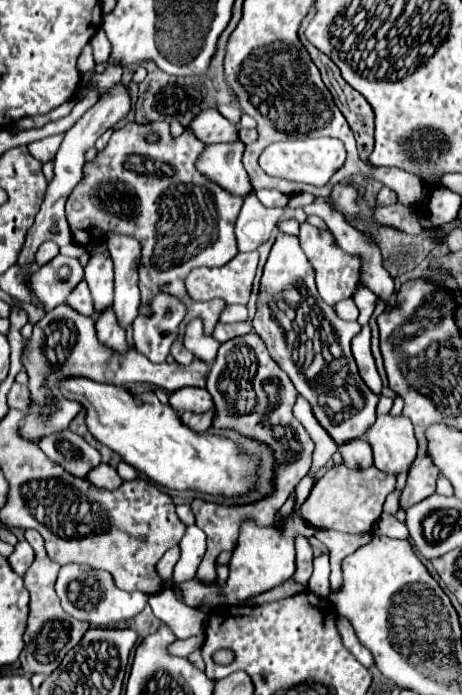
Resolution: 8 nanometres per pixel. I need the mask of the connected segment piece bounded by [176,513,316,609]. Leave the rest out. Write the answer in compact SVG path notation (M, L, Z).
M288 513L280 527L260 527L254 523L254 519L250 521L242 521L240 527L240 541L234 549L234 555L230 559L230 577L226 579L226 585L220 589L220 585L214 583L202 583L200 579L192 579L192 581L184 581L184 583L176 583L176 589L182 595L182 601L190 607L202 607L202 603L206 603L210 609L216 609L218 605L240 605L242 601L246 601L248 597L260 595L268 589L274 589L278 585L282 585L286 579L290 579L296 571L296 551L294 551L294 539L298 535L304 537L312 537L316 533L316 527L312 527L308 521L304 521L304 517L300 517L298 513Z

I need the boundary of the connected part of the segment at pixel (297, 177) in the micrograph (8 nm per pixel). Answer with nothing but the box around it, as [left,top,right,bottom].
[260,137,346,187]

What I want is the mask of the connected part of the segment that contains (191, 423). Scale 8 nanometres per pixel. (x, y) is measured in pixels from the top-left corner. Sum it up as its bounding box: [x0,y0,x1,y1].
[180,413,214,433]

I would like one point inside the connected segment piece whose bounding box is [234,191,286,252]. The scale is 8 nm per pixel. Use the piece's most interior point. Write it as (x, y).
(255, 223)

